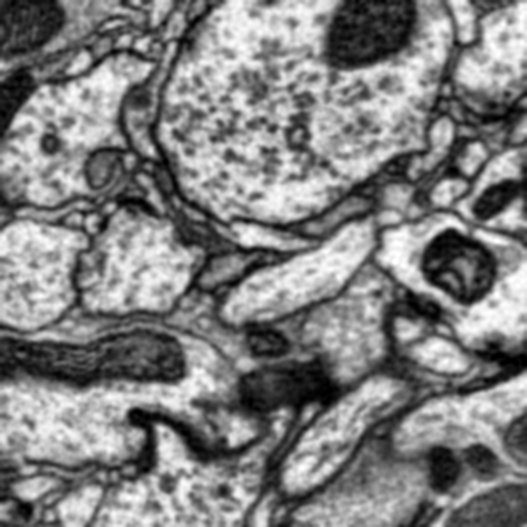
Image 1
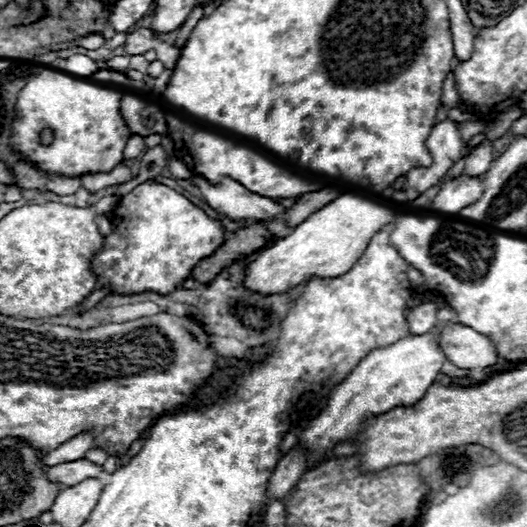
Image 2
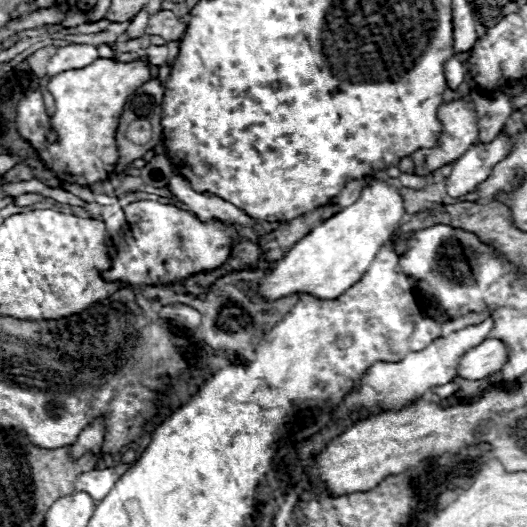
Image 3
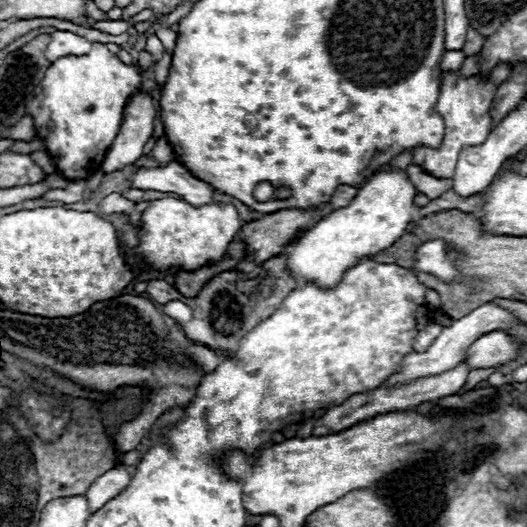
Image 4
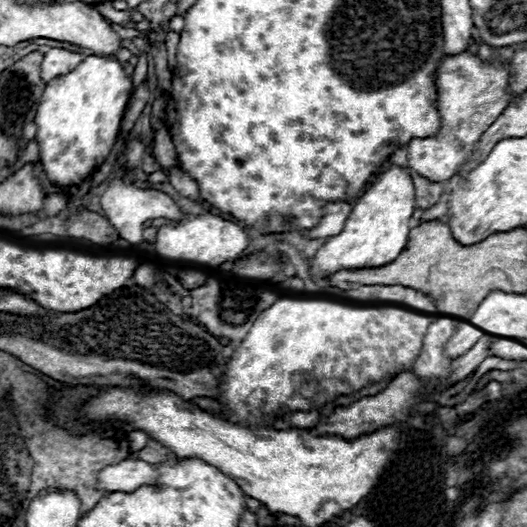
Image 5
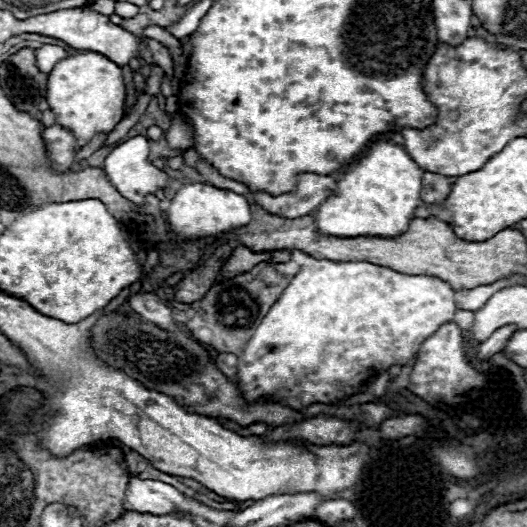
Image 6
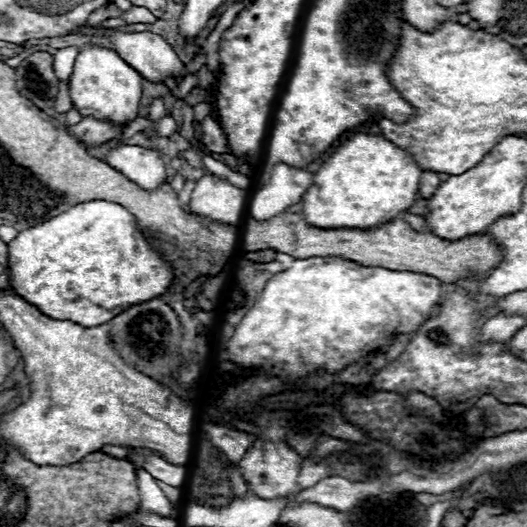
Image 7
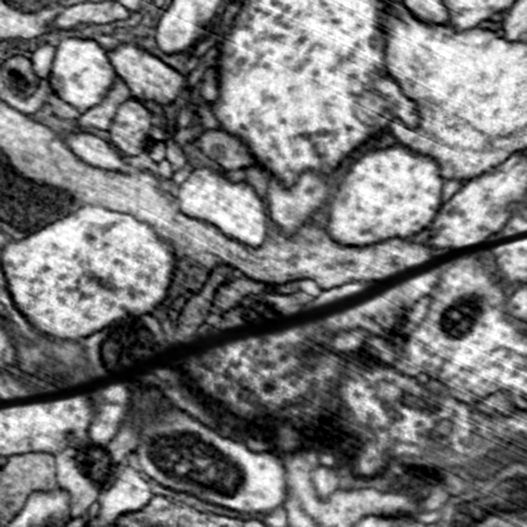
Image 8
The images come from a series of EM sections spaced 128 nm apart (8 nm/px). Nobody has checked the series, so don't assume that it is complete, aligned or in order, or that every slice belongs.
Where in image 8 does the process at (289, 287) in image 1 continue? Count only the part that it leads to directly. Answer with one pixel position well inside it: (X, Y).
(391, 194)

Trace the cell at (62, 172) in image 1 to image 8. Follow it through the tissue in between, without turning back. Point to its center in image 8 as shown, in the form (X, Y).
(82, 75)

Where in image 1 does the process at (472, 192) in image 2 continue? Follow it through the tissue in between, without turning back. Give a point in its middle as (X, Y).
(449, 190)

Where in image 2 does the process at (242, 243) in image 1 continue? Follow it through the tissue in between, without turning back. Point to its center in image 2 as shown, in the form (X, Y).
(228, 198)

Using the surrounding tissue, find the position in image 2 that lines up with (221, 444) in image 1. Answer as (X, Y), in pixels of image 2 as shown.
(222, 439)

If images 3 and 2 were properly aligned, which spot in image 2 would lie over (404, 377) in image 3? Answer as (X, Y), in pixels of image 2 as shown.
(408, 361)

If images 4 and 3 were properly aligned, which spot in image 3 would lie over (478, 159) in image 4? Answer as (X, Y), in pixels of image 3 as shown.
(478, 155)

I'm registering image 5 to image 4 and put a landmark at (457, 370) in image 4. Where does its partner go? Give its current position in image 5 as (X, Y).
(462, 364)

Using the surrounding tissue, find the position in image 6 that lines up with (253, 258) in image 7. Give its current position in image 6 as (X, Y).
(273, 262)

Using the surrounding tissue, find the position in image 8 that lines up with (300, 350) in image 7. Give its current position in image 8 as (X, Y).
(313, 334)

